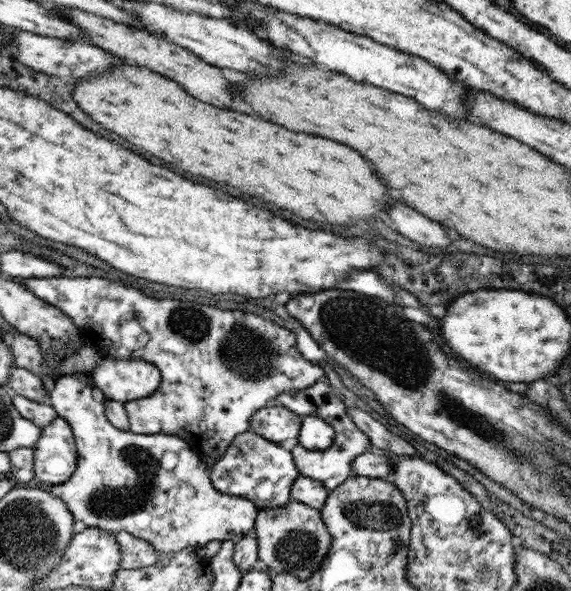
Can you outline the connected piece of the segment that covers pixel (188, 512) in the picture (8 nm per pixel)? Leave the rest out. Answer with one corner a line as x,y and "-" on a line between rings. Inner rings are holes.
83,373
63,375
55,383
53,390
50,390
49,404
58,412
59,426
66,428
68,432
73,434
74,439
77,441
78,469
74,471
66,482
50,486
49,493
55,495
55,497
59,497
59,499
67,505
73,513
75,522
79,527
97,527
102,531
109,532
116,536
121,531
125,531
130,535
147,541
157,552
161,552
162,554
175,554
192,546
204,547
210,541
215,540
222,543
234,542
237,544
244,536
253,534
255,519
257,519
257,513
259,513
258,507
255,507
255,504
251,503
248,499
227,495
216,489
211,479
210,471
207,471
206,465
202,463
201,457
197,454
193,445
188,440
184,440
182,436
178,435
147,435
136,434
130,429
127,431
119,430
119,428
116,428
111,424
105,415
104,403
106,401
107,399
105,395
103,395
103,391
97,389
97,387
93,385
93,381
89,379
89,376

